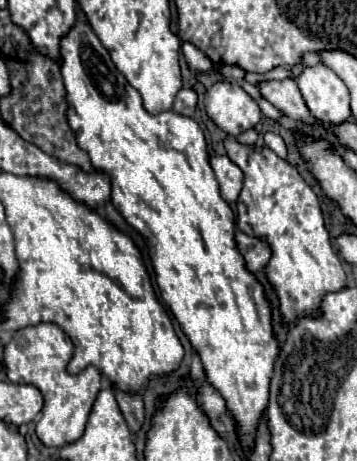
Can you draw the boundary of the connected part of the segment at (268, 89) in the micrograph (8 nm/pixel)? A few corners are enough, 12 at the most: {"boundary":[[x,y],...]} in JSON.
{"boundary":[[263,80],[261,96],[293,120],[315,124],[295,80]]}

